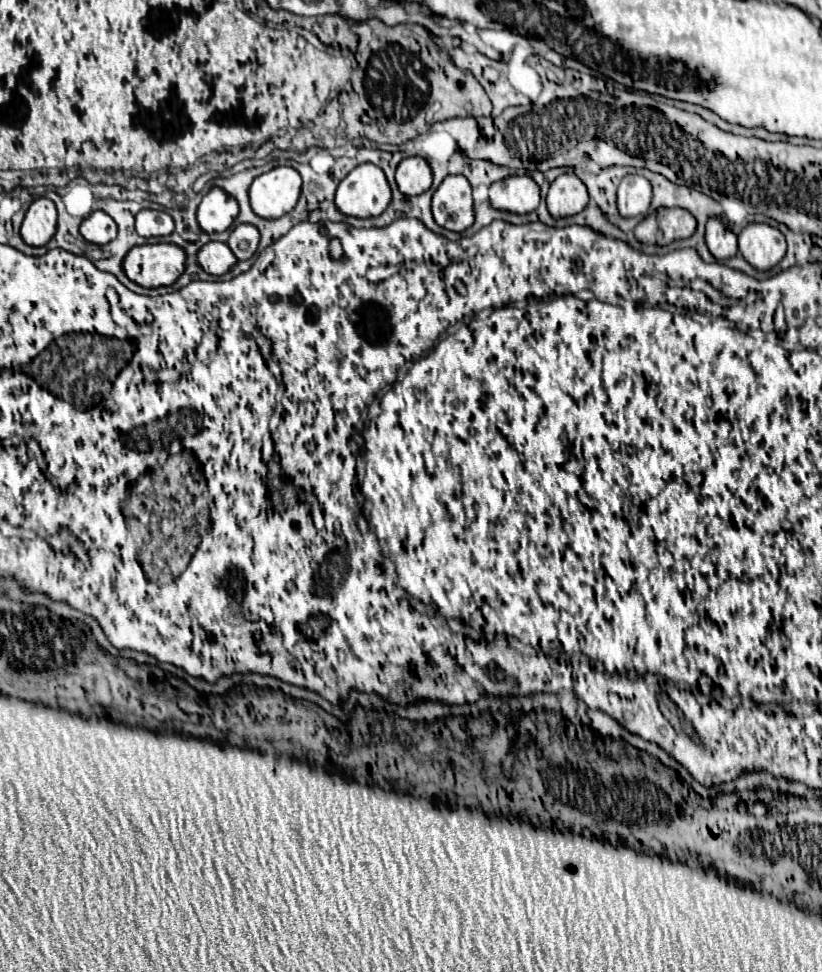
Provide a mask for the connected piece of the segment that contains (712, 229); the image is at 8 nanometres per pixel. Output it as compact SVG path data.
M709 218L705 242L707 242L709 252L717 260L733 258L733 254L737 254L737 236L733 232L729 232L717 218Z

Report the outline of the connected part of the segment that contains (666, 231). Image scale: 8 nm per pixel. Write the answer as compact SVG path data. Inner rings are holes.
M661 208L645 216L637 228L635 238L641 244L665 246L673 240L689 238L695 232L695 218L683 208Z

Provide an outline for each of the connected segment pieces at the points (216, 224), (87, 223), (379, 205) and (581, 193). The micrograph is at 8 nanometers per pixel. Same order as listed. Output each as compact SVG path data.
M211 188L211 192L203 196L197 208L197 222L199 228L207 234L223 232L233 224L237 214L239 214L237 202L231 196L227 196L221 188Z
M97 210L81 222L79 232L91 244L107 244L117 236L117 224L111 216Z
M361 164L351 170L335 192L335 206L345 216L379 216L391 202L391 188L375 164Z
M573 174L559 176L547 192L547 210L553 218L567 218L579 214L589 202L589 192Z

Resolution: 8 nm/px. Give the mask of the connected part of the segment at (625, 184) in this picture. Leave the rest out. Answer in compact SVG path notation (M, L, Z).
M625 176L617 190L617 208L623 218L647 214L651 204L651 184L643 176Z

